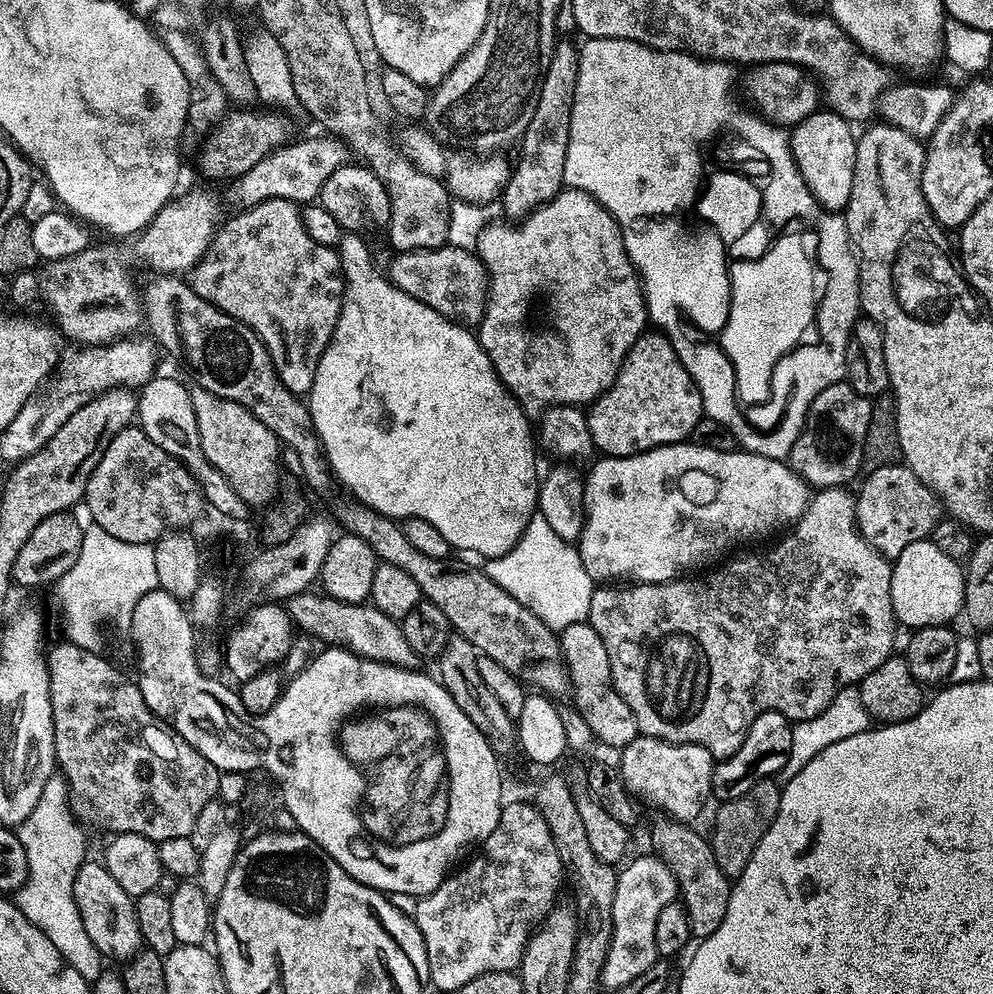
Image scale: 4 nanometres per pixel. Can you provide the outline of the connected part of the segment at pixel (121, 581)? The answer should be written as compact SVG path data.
M89 523L84 530L82 550L78 550L78 562L74 562L54 585L56 596L64 607L67 643L82 650L103 653L111 640L118 639L123 632L124 635L131 633L134 606L158 587L153 545L122 542L122 538L106 534L102 526Z

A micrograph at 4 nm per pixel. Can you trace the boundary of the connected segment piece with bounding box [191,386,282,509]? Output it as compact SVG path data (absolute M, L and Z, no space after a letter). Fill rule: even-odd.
M199 386L191 389L194 418L198 422L198 438L202 442L202 454L230 482L232 492L253 509L271 505L280 491L281 441L246 406L230 402L230 398L218 398L210 390Z

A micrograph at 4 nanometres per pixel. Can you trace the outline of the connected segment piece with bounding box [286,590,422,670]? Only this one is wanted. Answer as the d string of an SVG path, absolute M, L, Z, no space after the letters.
M313 591L301 592L286 602L288 615L293 625L300 631L322 641L323 645L344 647L357 656L368 660L382 661L396 668L417 669L421 657L413 650L404 635L401 634L399 621L383 614L371 604L345 604L332 596Z

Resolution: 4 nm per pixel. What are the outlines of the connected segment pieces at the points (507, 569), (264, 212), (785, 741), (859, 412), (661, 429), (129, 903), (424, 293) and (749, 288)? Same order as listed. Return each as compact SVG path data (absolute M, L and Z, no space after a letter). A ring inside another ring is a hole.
M539 514L530 518L522 538L509 552L485 559L482 570L550 629L563 630L566 626L583 624L588 619L593 578L586 574L579 551L556 535L553 527Z
M274 198L237 213L217 227L210 246L204 249L204 256L196 261L186 279L198 298L206 298L206 302L218 306L218 310L250 326L266 346L278 379L290 391L306 394L312 388L314 370L318 370L318 362L334 334L342 310L344 276L340 273L339 251L314 242L314 238L306 234L295 200Z
M767 712L758 714L754 722L748 728L746 738L734 754L730 754L724 760L719 761L712 769L712 796L717 801L733 800L754 782L775 777L786 766L786 758L790 758L790 738L792 737L793 721L788 720L780 712Z
M846 382L826 386L826 390L810 402L804 428L790 450L787 463L813 489L851 485L851 480L861 475L860 463L866 460L864 439L870 426L871 413L872 400L858 394L858 390Z
M648 330L634 342L622 362L618 378L598 399L592 401L586 415L592 443L597 449L601 448L604 456L633 456L651 448L661 448L664 444L687 441L694 426L705 419L706 413L702 394L698 394L698 386L694 386L690 374L686 374L686 366L682 366L668 337L663 331Z
M85 859L74 880L74 900L82 914L82 922L86 926L86 934L90 934L90 942L98 946L100 955L109 961L127 962L135 958L145 947L142 930L138 924L136 901L114 882L107 868L99 859Z
M445 246L401 252L393 257L386 275L397 288L410 294L410 298L418 298L418 302L430 306L447 320L465 326L479 325L488 303L489 279L488 271L475 251Z
M784 240L766 257L756 260L741 258L732 264L735 267L734 307L724 323L721 344L726 346L728 361L732 363L736 375L736 394L739 403L744 406L764 404L772 396L772 371L775 370L776 363L780 359L781 363L805 339L806 333L811 329L814 318L811 311L811 275L804 254L797 248L794 240Z

